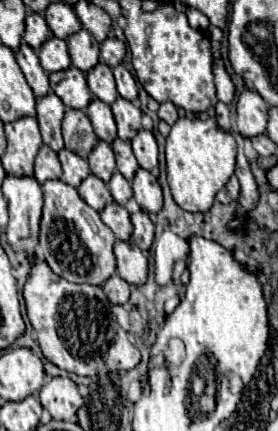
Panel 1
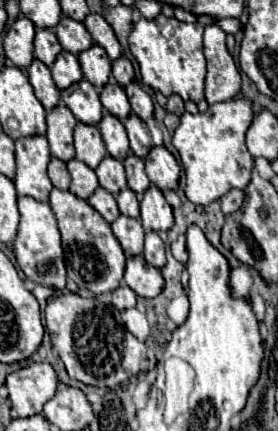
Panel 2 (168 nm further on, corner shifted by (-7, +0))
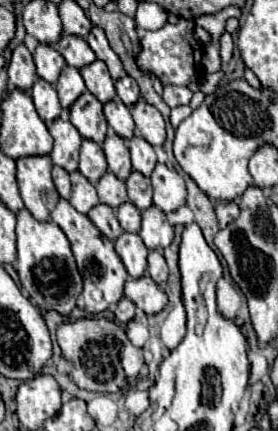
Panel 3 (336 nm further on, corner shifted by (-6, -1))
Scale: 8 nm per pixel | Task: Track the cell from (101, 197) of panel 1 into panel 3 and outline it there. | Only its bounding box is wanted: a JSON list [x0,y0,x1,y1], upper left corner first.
[88,205,122,241]

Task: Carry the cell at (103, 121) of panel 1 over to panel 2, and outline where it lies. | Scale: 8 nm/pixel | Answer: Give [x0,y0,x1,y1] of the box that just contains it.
[99,112,131,160]

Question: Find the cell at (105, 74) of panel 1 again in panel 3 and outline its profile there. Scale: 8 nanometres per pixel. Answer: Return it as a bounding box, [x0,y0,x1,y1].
[104,99,134,141]

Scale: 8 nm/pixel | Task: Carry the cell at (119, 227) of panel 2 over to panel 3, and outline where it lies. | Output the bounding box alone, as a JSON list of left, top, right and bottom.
[116,233,148,279]

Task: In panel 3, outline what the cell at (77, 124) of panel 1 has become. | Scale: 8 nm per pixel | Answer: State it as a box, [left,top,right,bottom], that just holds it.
[78,139,108,185]

